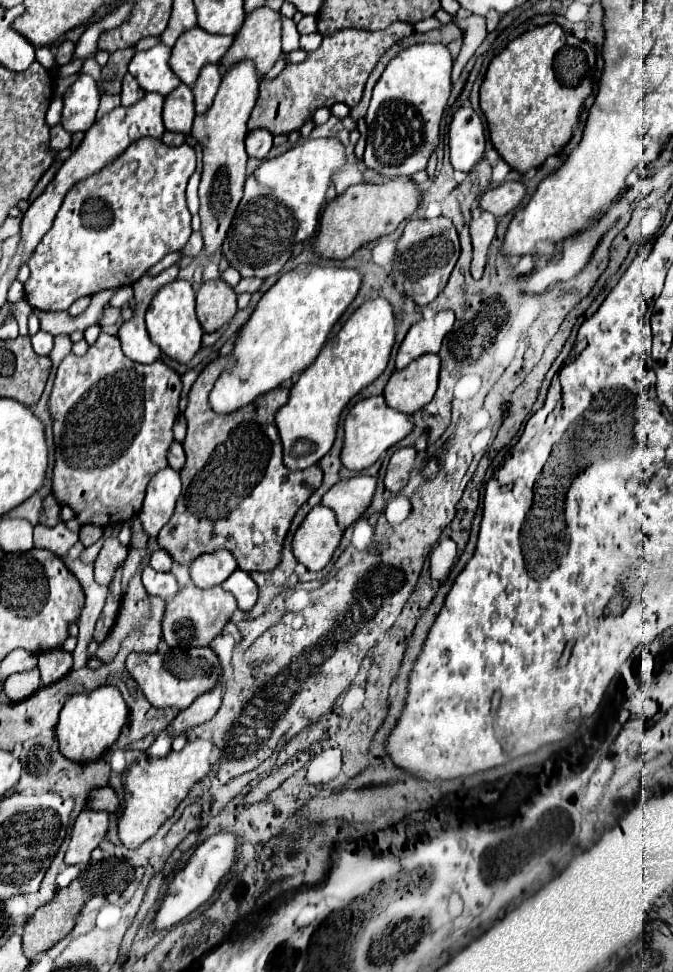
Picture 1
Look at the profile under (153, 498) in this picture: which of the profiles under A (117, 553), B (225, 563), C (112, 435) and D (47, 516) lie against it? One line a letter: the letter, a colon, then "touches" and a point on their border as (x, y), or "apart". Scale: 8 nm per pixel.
A: apart
B: apart
C: touches (146, 488)
D: apart

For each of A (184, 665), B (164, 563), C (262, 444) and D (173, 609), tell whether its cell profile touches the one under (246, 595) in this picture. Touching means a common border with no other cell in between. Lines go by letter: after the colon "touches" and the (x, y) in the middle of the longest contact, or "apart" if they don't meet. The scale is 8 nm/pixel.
A: apart
B: apart
C: touches (243, 570)
D: touches (230, 594)

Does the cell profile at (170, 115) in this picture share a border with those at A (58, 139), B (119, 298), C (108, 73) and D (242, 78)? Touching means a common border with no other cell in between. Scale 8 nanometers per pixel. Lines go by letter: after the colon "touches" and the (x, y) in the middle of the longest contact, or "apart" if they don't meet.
A: apart
B: apart
C: apart
D: touches (192, 123)

